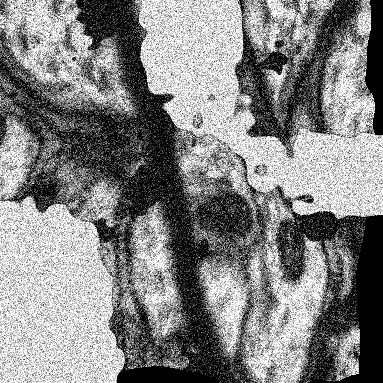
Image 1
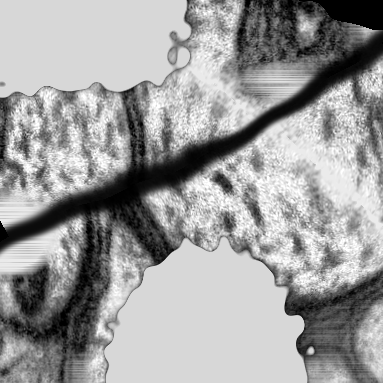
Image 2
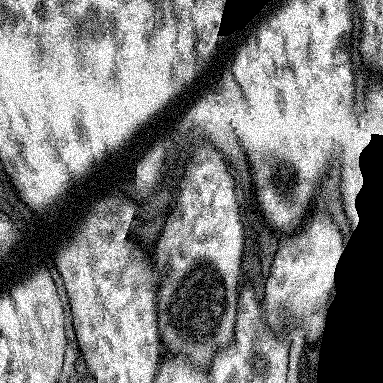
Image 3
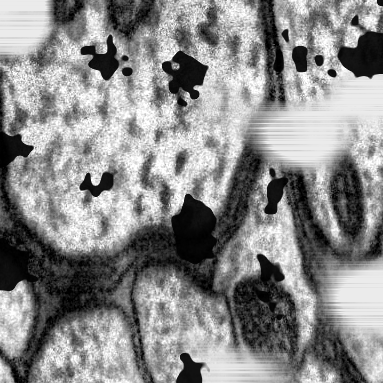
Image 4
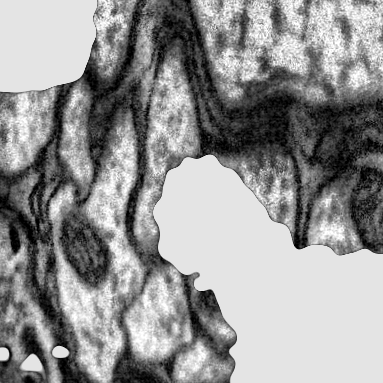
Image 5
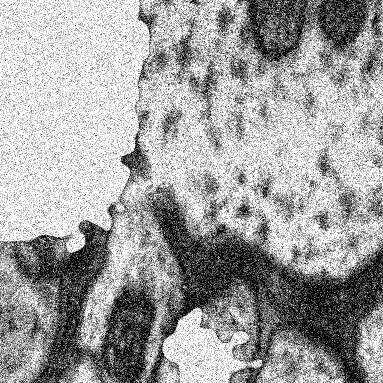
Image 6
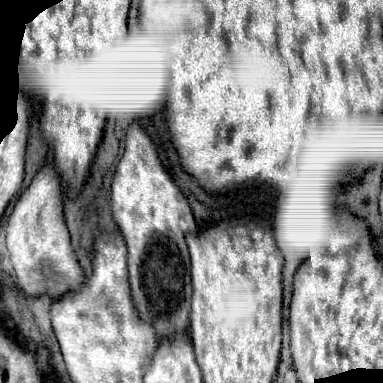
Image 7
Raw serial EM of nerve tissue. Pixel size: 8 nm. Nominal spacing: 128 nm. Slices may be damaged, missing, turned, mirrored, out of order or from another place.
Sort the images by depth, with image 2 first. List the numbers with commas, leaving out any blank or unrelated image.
2, 6, 4, 3, 7, 1, 5

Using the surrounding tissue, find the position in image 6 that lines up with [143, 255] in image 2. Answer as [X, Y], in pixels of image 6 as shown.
[148, 236]

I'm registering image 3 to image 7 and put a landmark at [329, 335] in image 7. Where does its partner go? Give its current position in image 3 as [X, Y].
[16, 324]

